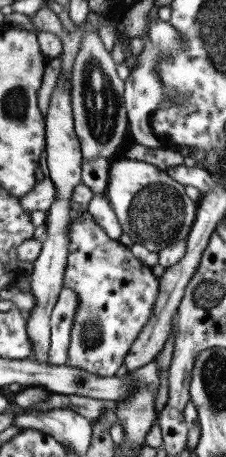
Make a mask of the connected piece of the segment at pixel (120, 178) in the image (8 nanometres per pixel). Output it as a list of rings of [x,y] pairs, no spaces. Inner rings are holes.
[[[119,157],[110,161],[107,187],[103,193],[116,215],[122,233],[133,243],[157,253],[167,245],[187,239],[197,202],[187,197],[184,186],[163,170],[145,161]]]

